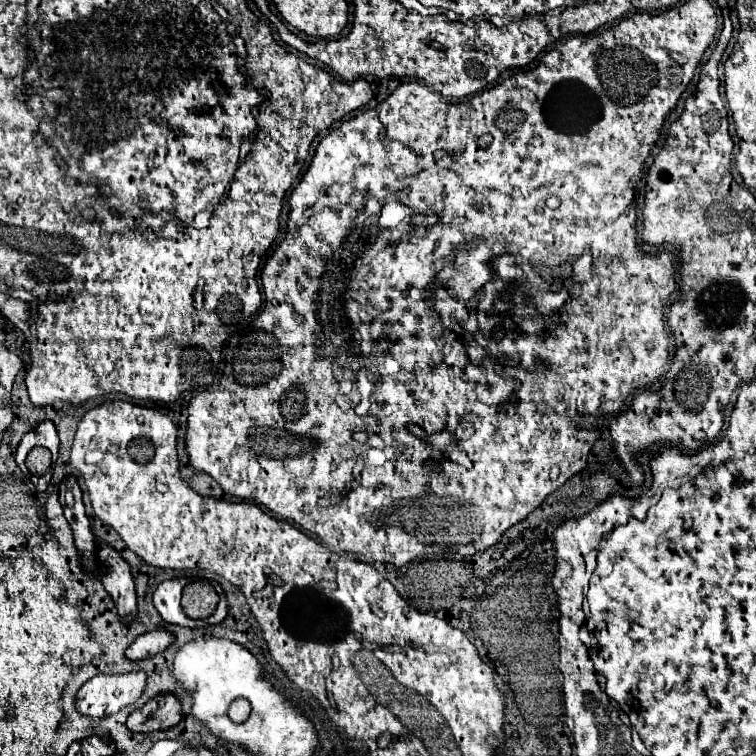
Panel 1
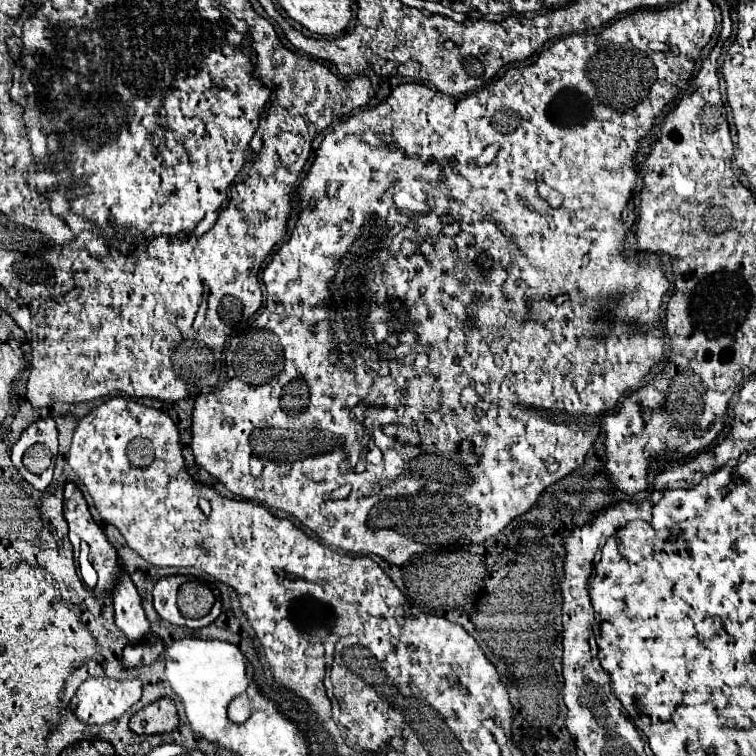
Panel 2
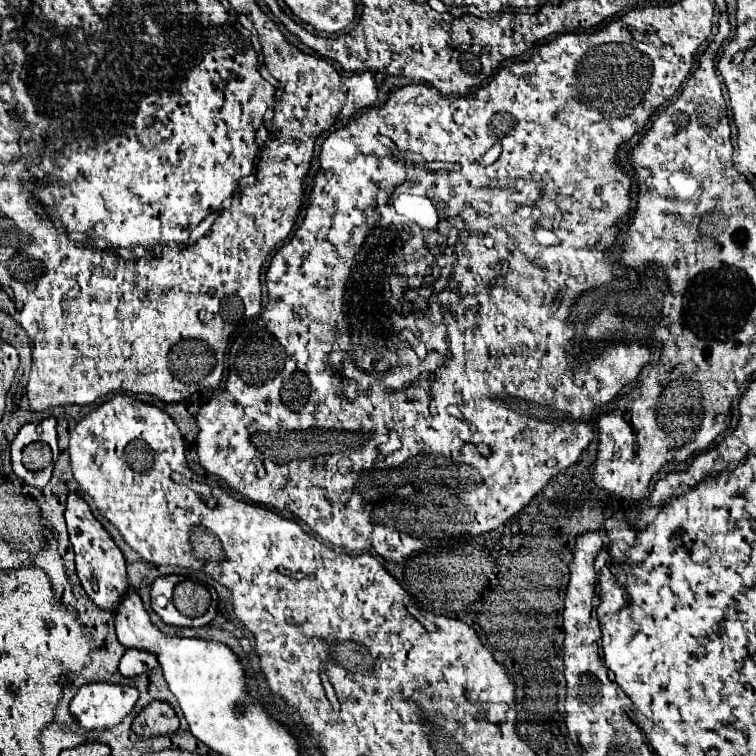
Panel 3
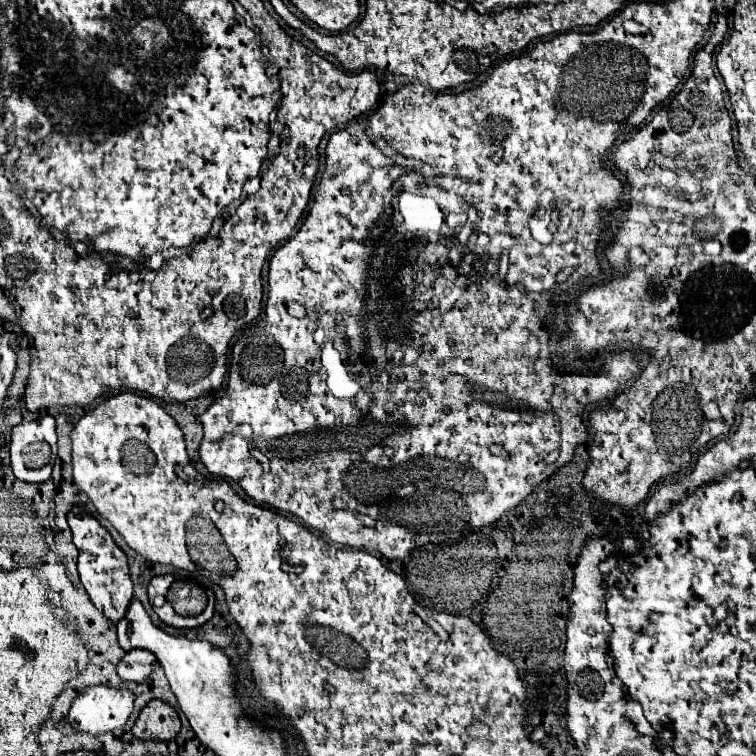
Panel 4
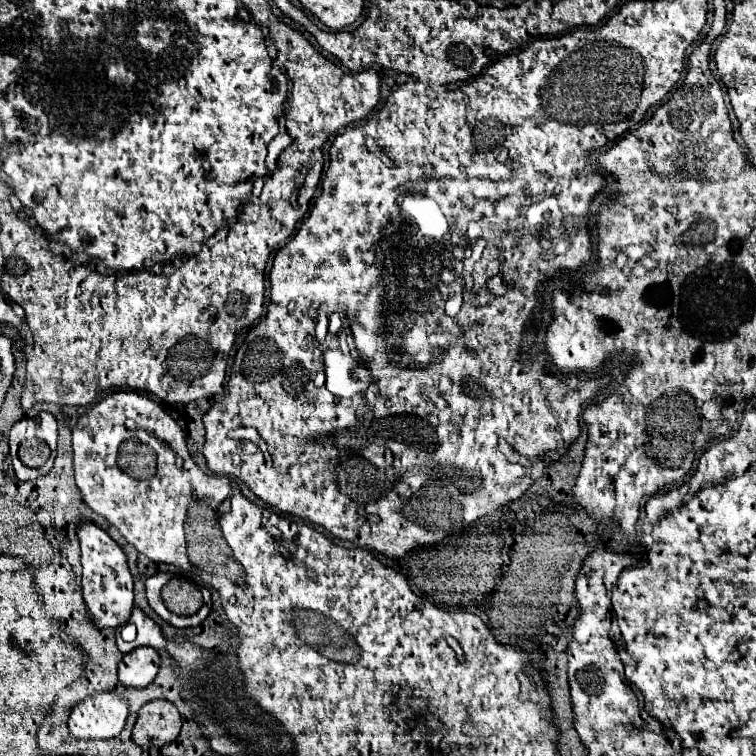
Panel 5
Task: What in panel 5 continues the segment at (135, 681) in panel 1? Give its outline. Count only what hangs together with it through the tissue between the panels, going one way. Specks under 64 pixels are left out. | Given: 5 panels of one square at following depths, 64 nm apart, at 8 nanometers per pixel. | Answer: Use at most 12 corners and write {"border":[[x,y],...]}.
{"border":[[116,692],[90,696],[70,712],[70,734],[114,738],[128,718]]}

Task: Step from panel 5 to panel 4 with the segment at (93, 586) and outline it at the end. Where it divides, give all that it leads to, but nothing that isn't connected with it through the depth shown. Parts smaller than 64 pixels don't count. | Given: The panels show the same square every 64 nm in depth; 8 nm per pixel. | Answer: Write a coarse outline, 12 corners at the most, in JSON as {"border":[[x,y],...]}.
{"border":[[84,506],[66,514],[78,574],[112,622],[132,600],[126,554]]}

